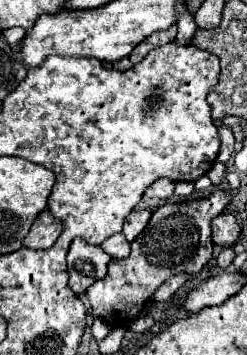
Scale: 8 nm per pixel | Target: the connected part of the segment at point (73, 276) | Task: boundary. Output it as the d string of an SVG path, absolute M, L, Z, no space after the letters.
M75 238L67 252L69 286L75 294L83 294L93 282L107 276L109 256L101 246L91 246L81 238Z

